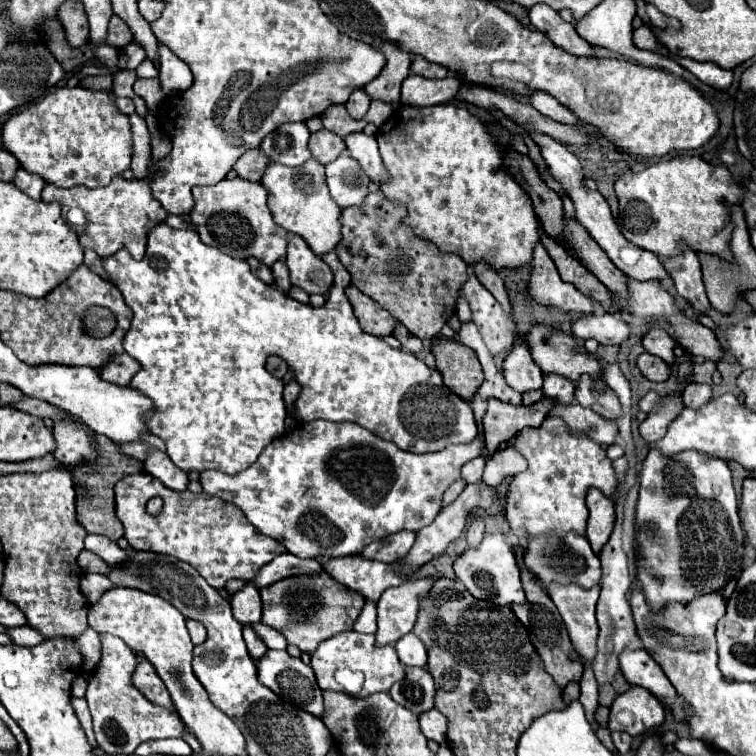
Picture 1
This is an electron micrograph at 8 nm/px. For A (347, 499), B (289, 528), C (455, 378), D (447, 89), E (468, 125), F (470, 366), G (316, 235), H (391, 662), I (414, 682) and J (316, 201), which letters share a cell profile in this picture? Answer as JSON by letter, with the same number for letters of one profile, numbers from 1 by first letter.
{"A":1,"B":1,"C":2,"D":3,"E":4,"F":2,"G":5,"H":6,"I":7,"J":5}

